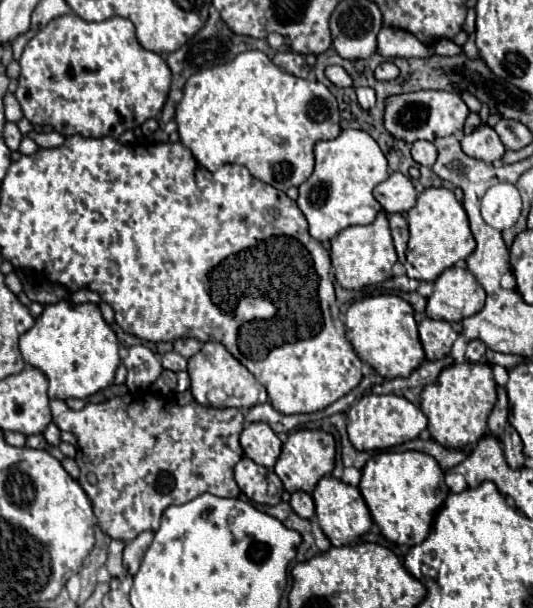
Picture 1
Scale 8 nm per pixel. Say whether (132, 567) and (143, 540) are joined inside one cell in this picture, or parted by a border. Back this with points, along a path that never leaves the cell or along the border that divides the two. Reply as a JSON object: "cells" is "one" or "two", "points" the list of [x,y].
{"cells":"one","points":[[132,552]]}

